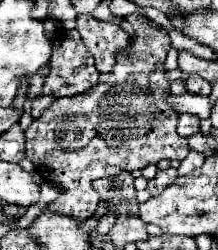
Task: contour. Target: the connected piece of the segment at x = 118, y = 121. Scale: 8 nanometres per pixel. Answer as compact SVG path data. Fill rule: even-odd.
M129 16L127 18L135 28L135 40L131 42L131 48L121 52L117 56L117 64L109 74L101 74L101 82L87 94L73 96L73 98L57 98L45 112L33 120L33 124L25 130L27 136L27 158L37 166L43 180L57 184L59 196L53 204L49 204L49 210L71 216L73 220L85 220L95 214L99 194L91 186L93 180L99 176L115 176L123 170L133 172L141 170L149 164L157 164L163 158L169 160L183 160L189 154L187 140L177 134L177 118L179 114L167 104L169 96L169 80L165 78L165 56L169 52L169 34L167 30L155 30L149 26L149 20L143 16Z

